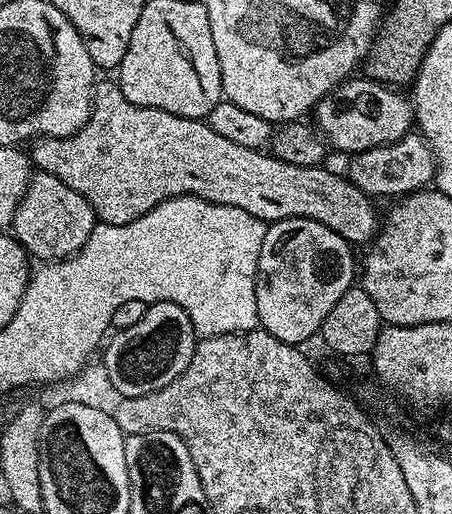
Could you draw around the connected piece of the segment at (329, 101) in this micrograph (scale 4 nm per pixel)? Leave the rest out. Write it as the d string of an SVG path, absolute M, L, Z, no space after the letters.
M349 77L343 83L332 90L329 95L318 100L314 108L314 126L321 135L324 136L327 146L336 151L345 151L345 156L351 157L365 151L374 149L382 145L390 145L398 141L402 136L409 134L414 127L414 104L403 90L392 85L377 83L376 80L367 77Z

